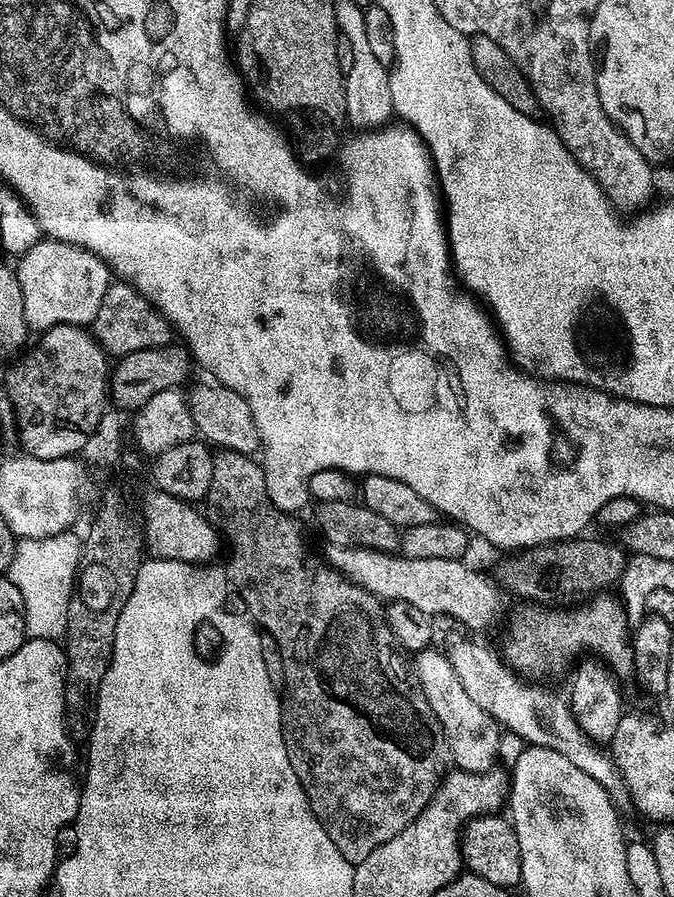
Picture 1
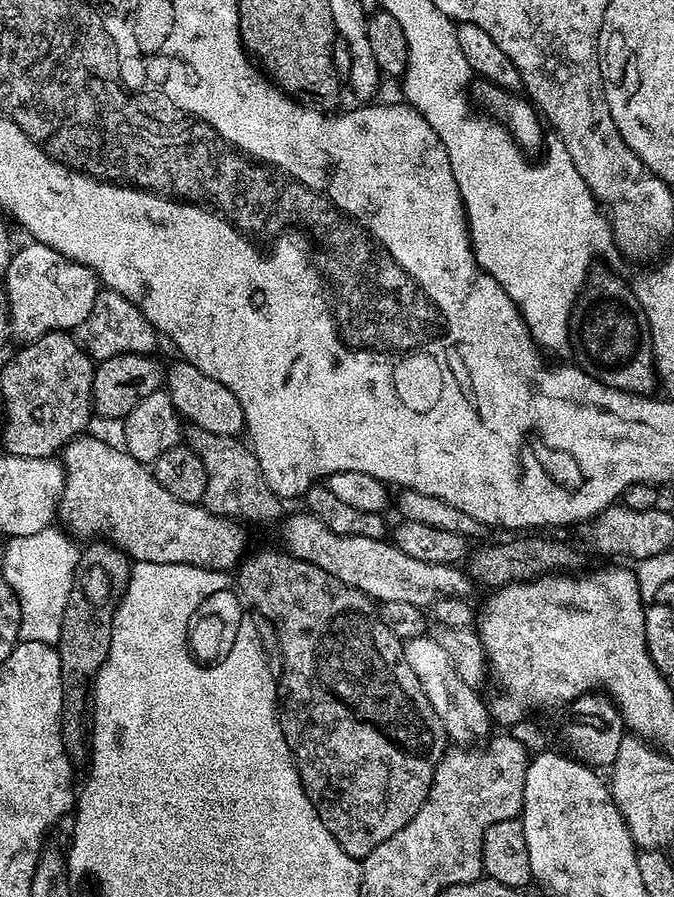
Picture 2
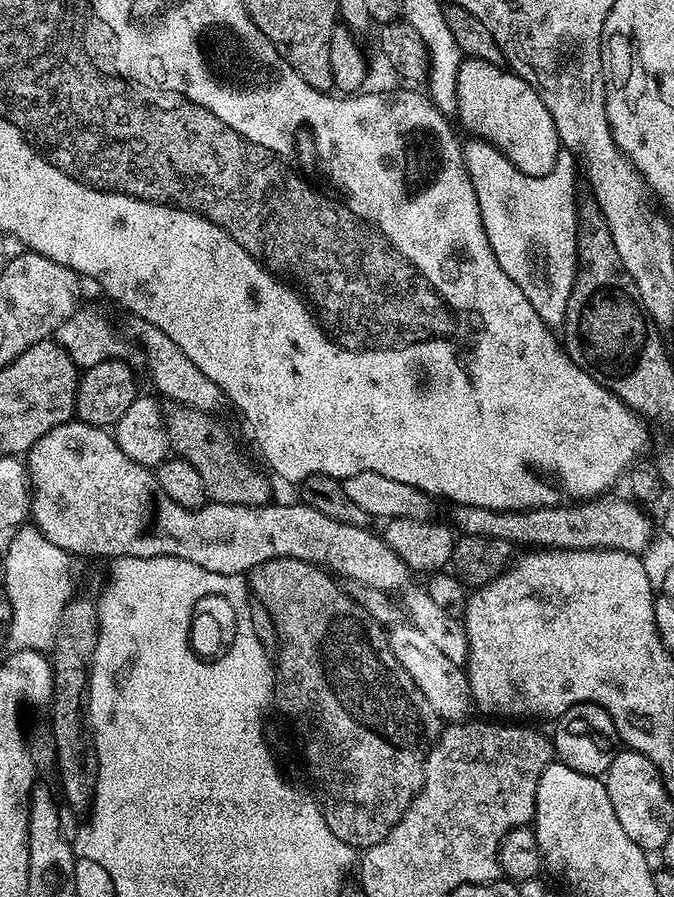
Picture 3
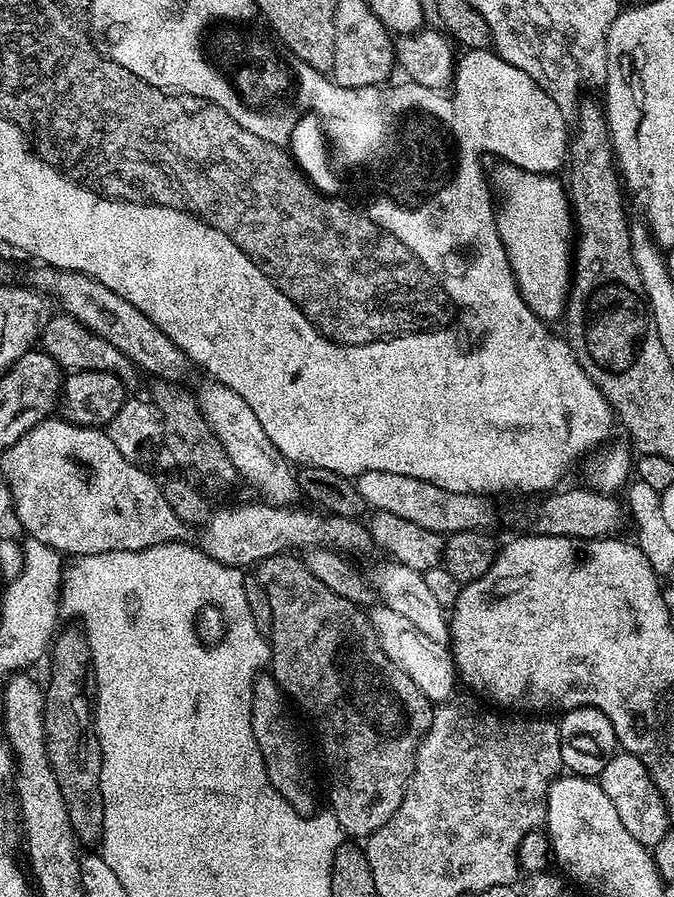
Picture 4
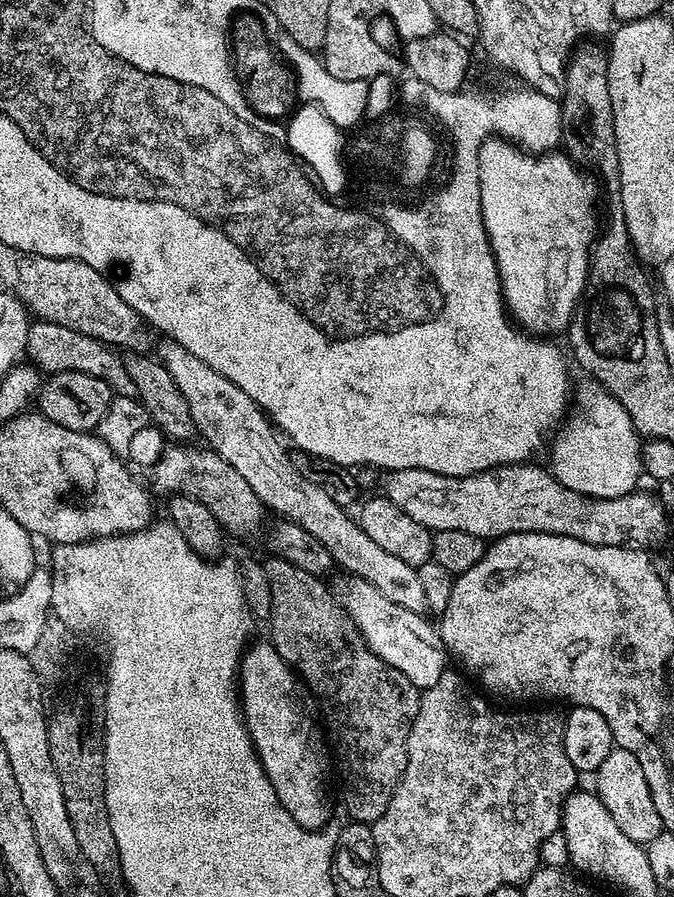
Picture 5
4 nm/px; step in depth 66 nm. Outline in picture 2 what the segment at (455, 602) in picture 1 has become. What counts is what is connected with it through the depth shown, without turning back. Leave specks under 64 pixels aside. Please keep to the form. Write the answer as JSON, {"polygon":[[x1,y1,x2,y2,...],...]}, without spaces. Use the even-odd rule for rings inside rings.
{"polygon":[[300,510,297,516,290,516,283,521,283,551,302,558,302,562,318,566,318,570,326,570,326,574,334,574,338,582,346,582,346,586,362,590,362,594,374,602,410,602,410,606,427,609,442,596,468,598,474,589,474,581,463,567,418,562,418,558,402,554,402,550,398,550,398,546,387,539,334,534,326,522,318,522,318,518,314,518,307,510]]}

